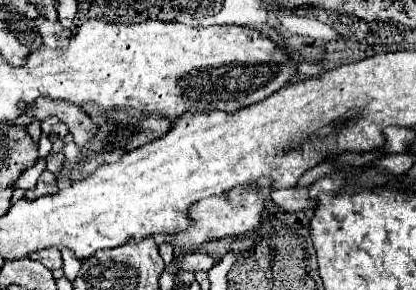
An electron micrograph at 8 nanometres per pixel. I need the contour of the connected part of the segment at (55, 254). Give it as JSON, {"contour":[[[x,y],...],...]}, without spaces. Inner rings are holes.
{"contour":[[[48,247],[48,249],[40,249],[36,253],[30,255],[30,259],[34,261],[40,261],[42,265],[46,265],[50,271],[52,269],[62,269],[62,257],[60,257],[60,251],[56,247]]]}

